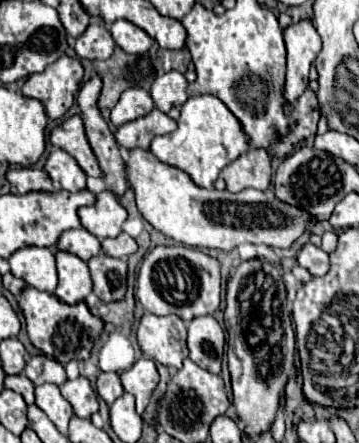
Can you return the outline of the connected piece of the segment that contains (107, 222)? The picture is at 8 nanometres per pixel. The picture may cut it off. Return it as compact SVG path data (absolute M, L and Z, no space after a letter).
M103 190L95 196L97 196L97 202L93 206L79 208L81 224L99 240L115 238L121 232L121 226L127 218L127 210L119 204L117 196L109 190Z

